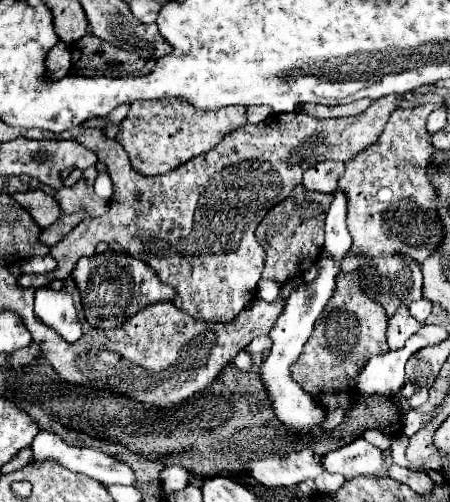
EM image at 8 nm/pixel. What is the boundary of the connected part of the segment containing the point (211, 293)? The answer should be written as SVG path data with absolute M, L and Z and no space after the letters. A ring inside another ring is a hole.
M383 96L375 100L365 112L349 118L313 118L303 112L291 112L291 114L273 114L267 120L259 124L245 124L241 128L235 128L213 148L211 152L205 152L201 160L195 156L187 164L181 164L181 168L175 168L169 174L161 176L141 176L131 168L131 162L127 158L127 152L123 146L111 138L105 136L103 130L95 128L71 128L55 138L61 140L77 140L79 144L87 146L97 154L97 158L107 166L109 176L113 180L115 192L109 202L107 214L99 218L85 218L73 232L69 232L63 240L59 240L55 246L51 246L51 256L57 260L57 268L47 274L23 274L17 278L17 282L27 288L41 288L47 286L51 280L67 280L71 270L75 268L77 260L81 256L94 256L99 242L109 244L113 252L125 252L137 260L143 260L149 264L157 276L171 284L177 290L175 306L195 320L201 322L231 322L245 306L249 306L257 298L257 282L261 278L263 262L265 262L265 250L261 248L259 240L255 238L257 224L265 218L265 214L285 200L295 186L301 184L301 176L307 168L311 168L317 162L325 160L351 160L357 152L367 148L369 144L377 142L381 128L385 128L389 114L397 108L401 96Z

